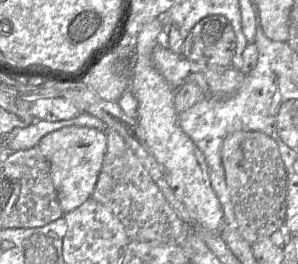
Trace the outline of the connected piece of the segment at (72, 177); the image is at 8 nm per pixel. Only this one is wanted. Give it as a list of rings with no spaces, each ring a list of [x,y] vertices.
[[[67,126],[44,136],[38,143],[50,164],[51,178],[64,214],[92,197],[106,152],[106,133],[83,126]]]

